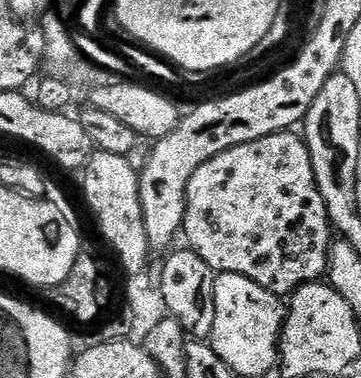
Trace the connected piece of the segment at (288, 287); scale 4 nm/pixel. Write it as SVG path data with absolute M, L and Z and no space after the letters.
M281 132L238 144L206 160L190 176L182 238L188 241L187 249L198 252L217 274L246 276L270 292L291 296L298 288L319 282L327 275L328 247L333 234L328 209L310 164L308 145L299 133Z

